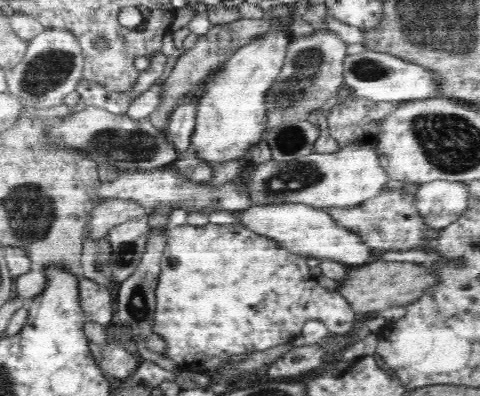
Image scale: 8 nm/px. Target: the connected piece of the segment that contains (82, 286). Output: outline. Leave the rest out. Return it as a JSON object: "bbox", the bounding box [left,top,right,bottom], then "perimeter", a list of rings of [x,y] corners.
{"bbox":[78,276,116,327],"perimeter":[[[82,276],[78,277],[78,284],[81,308],[87,320],[105,327],[111,324],[112,314],[116,310],[114,291]]]}

